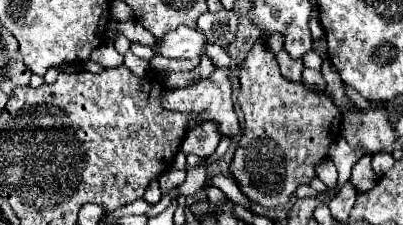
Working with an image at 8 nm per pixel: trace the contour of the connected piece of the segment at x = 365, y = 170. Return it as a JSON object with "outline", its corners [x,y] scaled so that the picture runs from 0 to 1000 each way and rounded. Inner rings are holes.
{"outline":[[[898,693],[898,702],[888,711],[888,729],[873,747],[873,791],[868,791],[868,809],[873,809],[878,836],[893,853],[893,844],[918,844],[933,800],[938,800],[938,782],[928,773],[928,756],[923,756],[923,738],[918,738],[918,702],[913,702],[913,693]]]}

